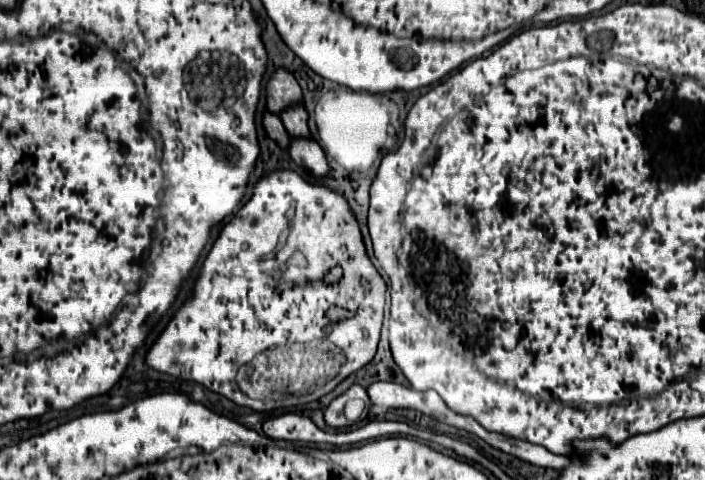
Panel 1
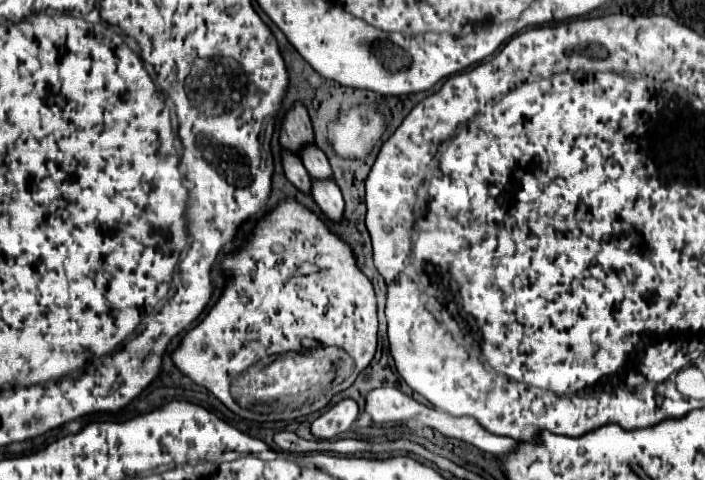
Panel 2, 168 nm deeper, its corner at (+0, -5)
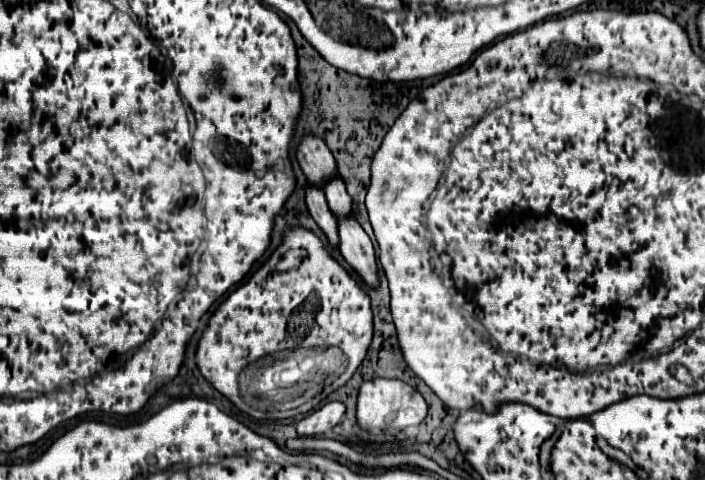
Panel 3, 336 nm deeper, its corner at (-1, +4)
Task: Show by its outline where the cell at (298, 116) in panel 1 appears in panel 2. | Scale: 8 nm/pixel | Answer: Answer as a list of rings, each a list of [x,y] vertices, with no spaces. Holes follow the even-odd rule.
[[[316,144],[302,146],[302,150],[298,150],[298,156],[302,158],[302,164],[306,166],[306,170],[312,178],[332,178],[328,158]]]

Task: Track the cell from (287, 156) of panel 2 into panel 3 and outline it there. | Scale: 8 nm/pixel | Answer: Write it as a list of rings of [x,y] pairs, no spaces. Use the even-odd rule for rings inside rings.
[[[307,189],[307,209],[311,213],[311,217],[315,219],[315,223],[319,225],[319,229],[325,233],[327,241],[331,243],[331,247],[339,247],[339,235],[337,235],[337,219],[333,217],[333,213],[327,207],[325,195],[321,189]]]

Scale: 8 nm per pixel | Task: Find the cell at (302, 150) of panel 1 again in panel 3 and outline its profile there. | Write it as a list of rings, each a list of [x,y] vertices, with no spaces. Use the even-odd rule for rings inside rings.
[[[355,217],[339,219],[339,239],[341,239],[339,251],[343,259],[353,267],[353,271],[361,277],[367,289],[377,289],[379,275],[375,263],[375,249]]]

